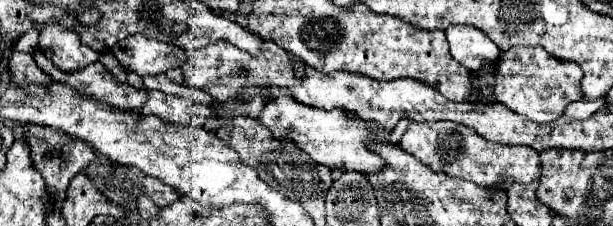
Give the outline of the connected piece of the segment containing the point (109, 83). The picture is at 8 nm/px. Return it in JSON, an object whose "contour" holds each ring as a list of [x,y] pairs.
{"contour":[[[35,52],[35,62],[53,80],[67,84],[81,94],[87,94],[87,96],[95,94],[95,98],[99,98],[103,104],[111,108],[135,110],[135,108],[141,108],[143,102],[147,100],[147,88],[133,88],[127,82],[119,84],[115,76],[101,62],[95,62],[77,74],[59,72],[59,68],[55,68],[41,52]]]}

